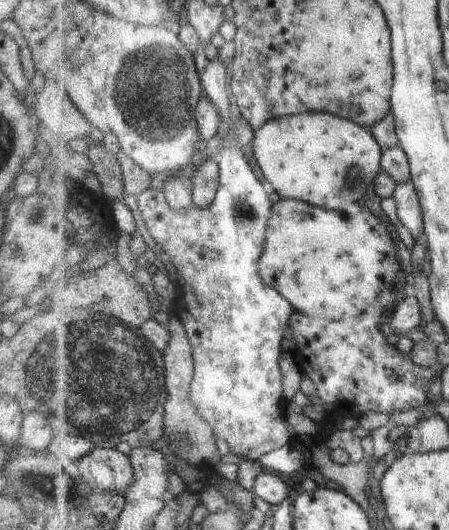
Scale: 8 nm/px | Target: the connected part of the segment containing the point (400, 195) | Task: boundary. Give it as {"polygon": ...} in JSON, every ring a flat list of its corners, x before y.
{"polygon":[[410,179,406,183,399,184,393,197,397,202,398,216,401,223,417,241,418,237,422,237,420,233,425,231,425,219,416,183,414,183,413,179]]}

